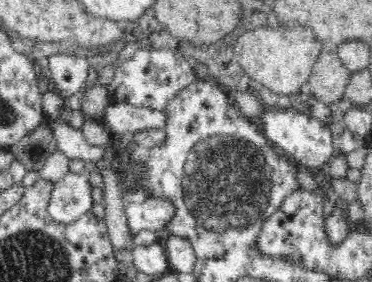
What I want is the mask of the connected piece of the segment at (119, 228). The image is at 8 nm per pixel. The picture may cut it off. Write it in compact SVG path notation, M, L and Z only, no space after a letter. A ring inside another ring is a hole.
M102 160L96 164L98 172L105 178L105 220L109 237L116 251L134 251L141 245L140 240L131 228L125 205L122 204L122 193L117 190L118 177L114 165Z

